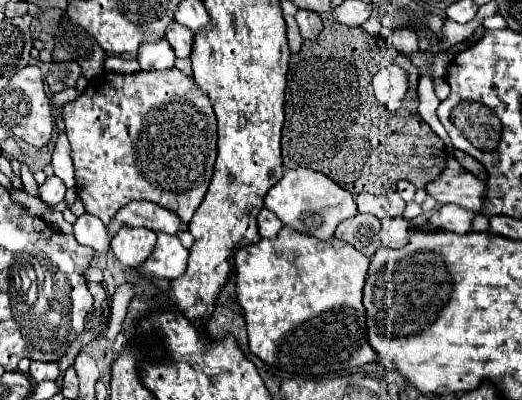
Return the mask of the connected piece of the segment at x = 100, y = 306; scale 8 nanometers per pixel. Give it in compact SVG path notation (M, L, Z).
M88 283L88 289L94 297L94 305L92 305L92 311L86 317L86 327L84 327L82 335L64 353L64 357L68 361L74 361L84 345L102 337L104 329L108 327L108 321L110 321L110 297L108 297L106 289L100 283Z

